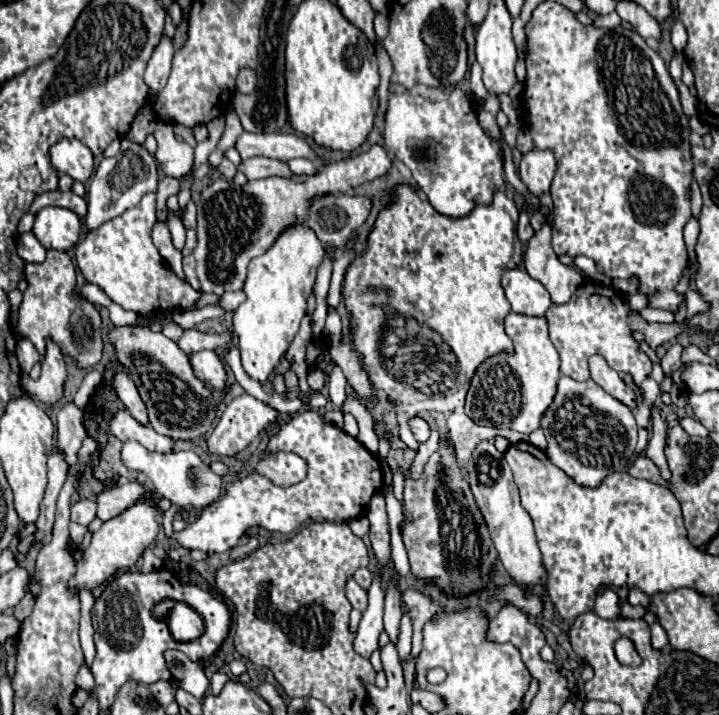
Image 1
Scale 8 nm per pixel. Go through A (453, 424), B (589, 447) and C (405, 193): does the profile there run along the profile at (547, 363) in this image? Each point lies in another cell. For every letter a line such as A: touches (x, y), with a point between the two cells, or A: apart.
A: touches (493, 425)
B: touches (551, 403)
C: touches (490, 356)

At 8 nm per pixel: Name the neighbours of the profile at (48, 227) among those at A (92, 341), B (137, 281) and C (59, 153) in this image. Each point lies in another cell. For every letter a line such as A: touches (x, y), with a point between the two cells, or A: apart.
A: touches (57, 250)
B: touches (78, 240)
C: apart

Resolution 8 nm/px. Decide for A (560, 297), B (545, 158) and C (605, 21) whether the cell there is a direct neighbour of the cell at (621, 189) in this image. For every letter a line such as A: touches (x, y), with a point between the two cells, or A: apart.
A: touches (551, 242)
B: touches (555, 162)
C: touches (604, 28)

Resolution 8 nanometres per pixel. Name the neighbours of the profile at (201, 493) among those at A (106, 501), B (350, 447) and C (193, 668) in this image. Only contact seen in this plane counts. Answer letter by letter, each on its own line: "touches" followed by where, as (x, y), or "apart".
A: touches (153, 487)
B: touches (208, 504)
C: apart

